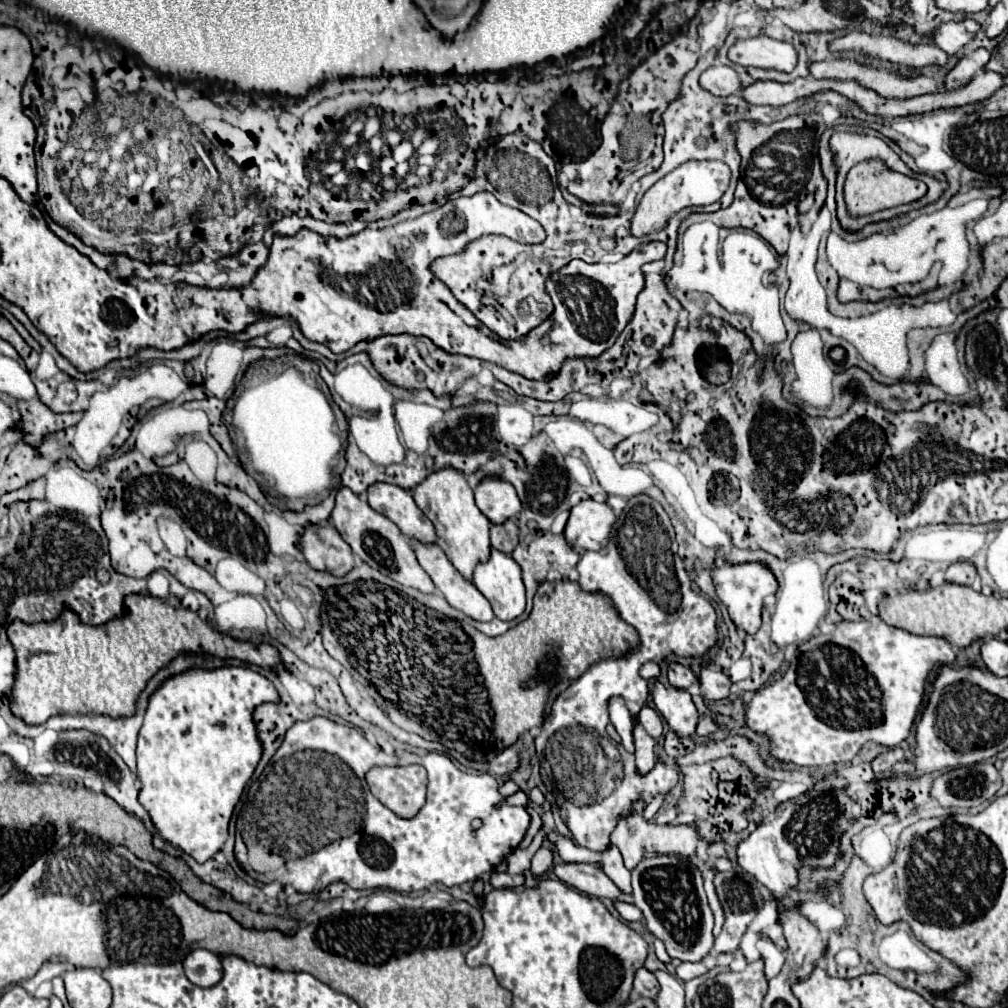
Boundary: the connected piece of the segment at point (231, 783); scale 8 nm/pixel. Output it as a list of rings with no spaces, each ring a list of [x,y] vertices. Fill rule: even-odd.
[[[226,666],[226,668],[218,668],[218,670],[200,670],[200,668],[194,668],[194,670],[188,670],[188,674],[178,674],[176,678],[168,678],[152,696],[150,696],[150,704],[148,704],[148,710],[146,710],[146,716],[144,716],[144,724],[140,728],[140,734],[138,734],[138,780],[142,782],[142,788],[140,788],[140,804],[146,808],[146,812],[150,814],[152,818],[152,824],[154,828],[158,830],[158,834],[176,850],[182,850],[186,854],[190,854],[196,862],[206,862],[210,860],[226,842],[228,838],[228,824],[230,824],[230,816],[232,816],[232,810],[236,806],[236,802],[240,800],[240,794],[246,786],[246,782],[250,780],[250,776],[254,774],[254,768],[262,756],[262,746],[256,738],[256,726],[252,722],[252,710],[260,704],[260,702],[276,702],[276,690],[272,686],[272,682],[264,676],[260,676],[258,672],[250,670],[250,668],[240,668],[240,666]]]

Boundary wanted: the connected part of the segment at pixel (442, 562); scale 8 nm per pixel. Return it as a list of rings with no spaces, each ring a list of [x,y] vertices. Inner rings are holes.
[[[414,540],[412,548],[418,556],[420,566],[426,570],[436,590],[446,598],[452,608],[464,612],[478,622],[490,622],[494,618],[490,602],[478,592],[476,586],[462,578],[462,574],[452,566],[438,544],[422,544]]]

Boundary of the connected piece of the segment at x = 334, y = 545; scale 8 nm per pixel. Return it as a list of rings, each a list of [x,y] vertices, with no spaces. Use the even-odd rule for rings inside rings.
[[[310,526],[300,538],[304,558],[314,570],[328,572],[332,576],[346,576],[354,568],[354,554],[350,546],[336,534],[336,530],[326,526],[326,542],[318,536],[320,526]]]

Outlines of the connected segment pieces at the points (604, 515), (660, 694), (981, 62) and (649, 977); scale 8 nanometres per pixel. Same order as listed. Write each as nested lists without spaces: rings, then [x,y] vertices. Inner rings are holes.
[[[588,498],[572,508],[564,538],[576,550],[600,550],[608,544],[614,522],[616,516],[608,504]]]
[[[656,682],[652,688],[652,698],[656,710],[664,716],[676,736],[688,738],[696,732],[698,710],[686,690],[672,690],[672,686]]]
[[[978,48],[972,56],[962,58],[946,76],[946,90],[964,88],[978,70],[982,70],[990,60],[990,52],[986,48]]]
[[[640,968],[636,972],[636,978],[634,978],[634,990],[644,998],[652,998],[654,1000],[658,996],[660,986],[658,986],[656,976],[652,972],[648,972],[646,968]]]

